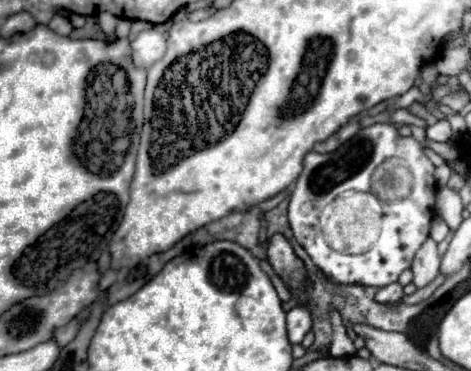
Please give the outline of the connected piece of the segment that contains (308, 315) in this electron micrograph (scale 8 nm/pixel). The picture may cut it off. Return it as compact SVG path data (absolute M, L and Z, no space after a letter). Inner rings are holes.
M294 306L288 316L286 316L286 324L288 324L288 338L292 344L300 344L304 340L304 336L312 330L312 312L304 306Z

